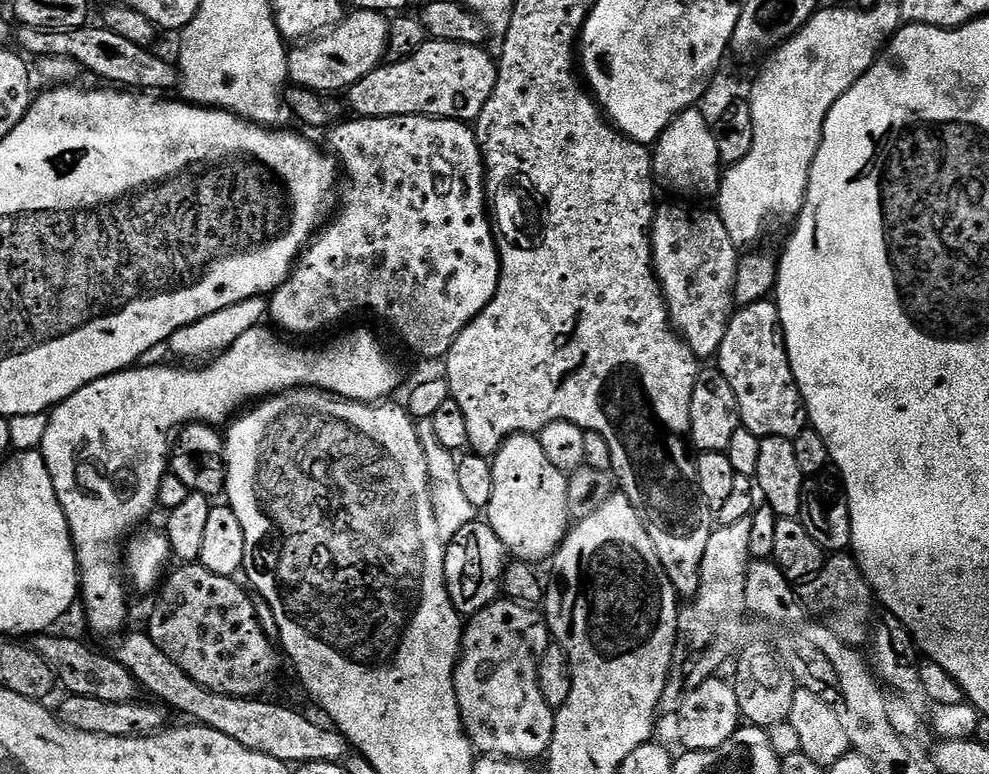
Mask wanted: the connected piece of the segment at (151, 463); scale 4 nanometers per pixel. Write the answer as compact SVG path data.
M268 326L248 330L229 348L220 352L212 360L213 364L208 364L197 372L191 372L188 368L164 368L165 366L125 368L122 372L103 376L82 386L82 390L51 409L46 434L38 451L50 470L58 502L66 514L66 522L72 532L76 545L76 562L80 570L82 604L84 600L88 624L94 631L111 637L119 633L128 620L128 592L124 589L126 572L122 567L120 539L127 532L135 533L141 527L139 524L152 511L157 511L158 486L162 486L162 478L170 472L170 437L173 433L193 422L213 426L227 425L237 410L278 392L288 392L292 388L319 388L321 392L331 392L342 400L375 404L391 397L388 395L400 384L399 366L390 357L384 356L379 338L364 328L356 328L353 332L338 337L325 348L312 349L295 348L294 345L287 344L292 342L283 335L266 327Z

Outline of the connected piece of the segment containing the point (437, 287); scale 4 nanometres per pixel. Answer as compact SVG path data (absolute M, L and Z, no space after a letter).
M383 116L382 118L351 118L329 127L326 148L338 161L339 167L348 175L348 189L343 189L338 211L312 237L307 248L300 253L288 279L281 288L271 293L267 301L267 315L272 318L281 333L292 336L316 336L327 328L343 322L347 316L356 316L359 312L369 312L392 327L392 332L416 356L425 356L428 360L447 357L457 334L467 326L494 298L500 285L500 251L496 249L496 238L490 208L486 203L486 169L484 156L480 153L480 144L476 133L463 120L437 120L434 116Z

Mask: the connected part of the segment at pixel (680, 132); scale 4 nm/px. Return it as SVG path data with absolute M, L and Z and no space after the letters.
M699 107L686 109L681 116L670 122L652 152L652 174L672 192L680 196L712 196L720 190L722 165L718 154L718 142L714 142L712 124L700 113Z

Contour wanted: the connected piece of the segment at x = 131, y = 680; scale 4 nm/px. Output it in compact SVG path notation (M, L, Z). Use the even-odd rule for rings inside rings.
M37 634L31 637L30 647L50 666L59 687L65 688L65 693L86 698L102 698L102 702L136 702L141 699L142 689L139 682L115 656L92 652L90 645L83 644L80 640L71 640L68 636L52 635L56 634Z

